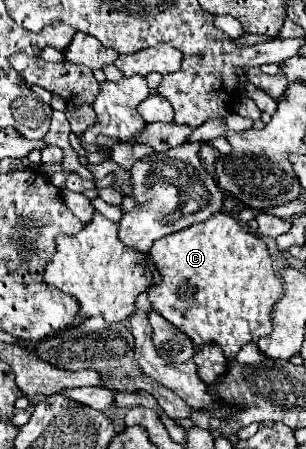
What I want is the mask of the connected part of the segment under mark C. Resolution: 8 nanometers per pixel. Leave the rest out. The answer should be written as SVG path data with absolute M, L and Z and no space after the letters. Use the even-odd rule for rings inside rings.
M216 213L182 233L154 241L150 257L154 257L154 265L162 273L162 285L150 293L152 305L186 333L196 349L214 343L228 359L234 359L242 345L270 335L272 311L284 287L274 273L266 243L244 231L232 215Z

